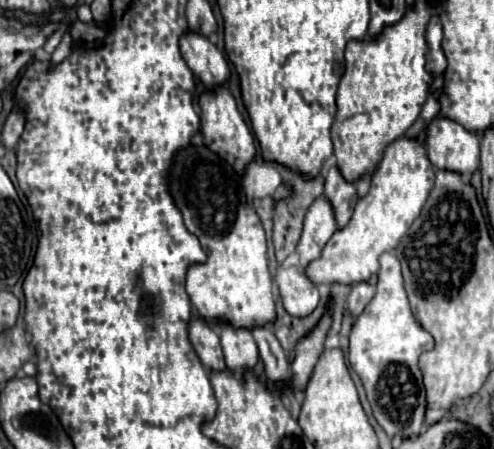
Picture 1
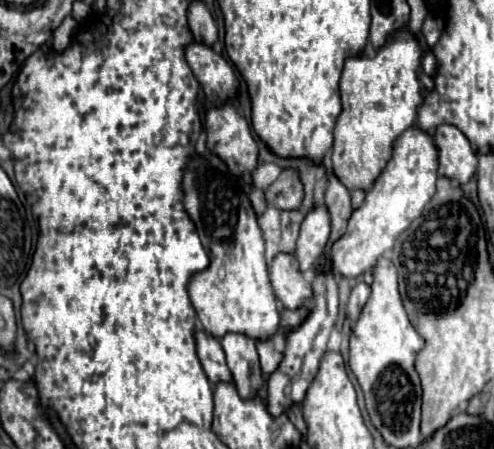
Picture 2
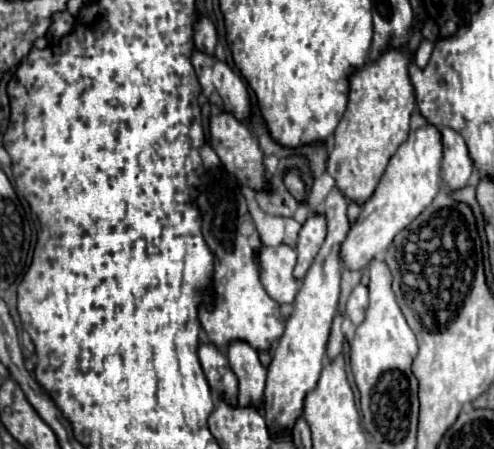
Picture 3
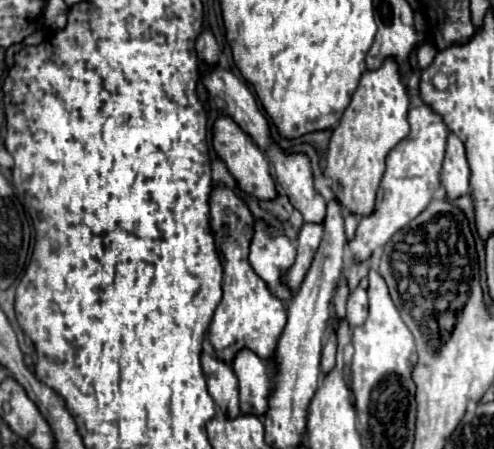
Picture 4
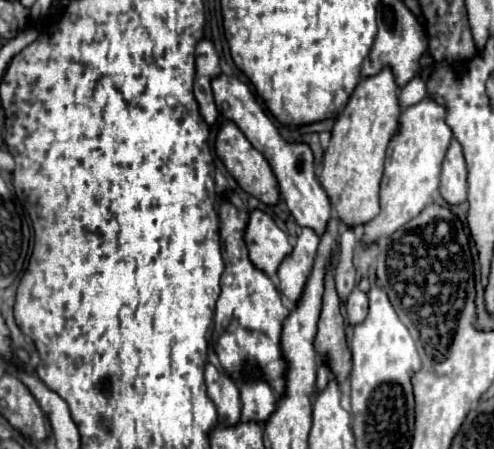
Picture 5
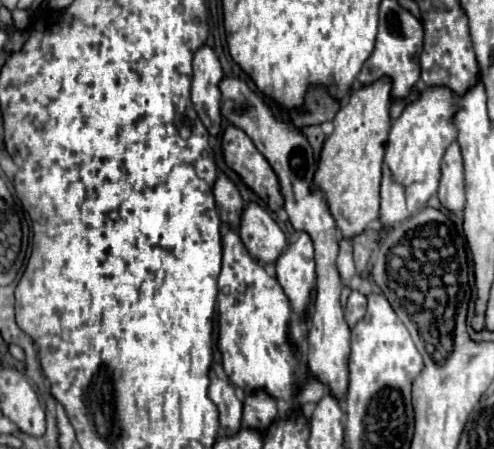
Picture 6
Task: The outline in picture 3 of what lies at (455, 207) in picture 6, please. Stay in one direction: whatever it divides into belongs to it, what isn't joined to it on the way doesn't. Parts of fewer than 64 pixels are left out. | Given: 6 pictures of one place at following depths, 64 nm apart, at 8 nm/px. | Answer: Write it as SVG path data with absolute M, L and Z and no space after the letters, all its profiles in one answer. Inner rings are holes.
M442 128L440 134L442 134L442 146L444 146L440 176L444 184L448 184L452 190L464 188L474 172L474 162L468 154L468 146L464 138L452 128Z

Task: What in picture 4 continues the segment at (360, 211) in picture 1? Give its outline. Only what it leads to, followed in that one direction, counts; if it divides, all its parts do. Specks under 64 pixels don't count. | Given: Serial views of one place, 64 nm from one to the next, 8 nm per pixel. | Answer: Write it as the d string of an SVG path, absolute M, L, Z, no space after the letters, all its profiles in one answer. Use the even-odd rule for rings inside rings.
M424 104L410 108L408 124L410 134L386 158L386 172L376 194L374 210L368 216L362 216L356 236L346 244L356 264L368 260L376 248L382 248L400 228L414 220L440 188L440 168L444 160L448 128L444 126L442 118Z

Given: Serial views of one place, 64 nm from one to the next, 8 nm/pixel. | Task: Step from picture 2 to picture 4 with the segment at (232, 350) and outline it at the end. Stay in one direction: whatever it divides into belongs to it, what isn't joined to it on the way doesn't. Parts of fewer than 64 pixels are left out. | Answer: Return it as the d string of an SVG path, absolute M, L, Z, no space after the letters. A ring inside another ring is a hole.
M248 348L236 352L232 370L240 380L240 412L262 416L268 408L270 376L266 364Z

